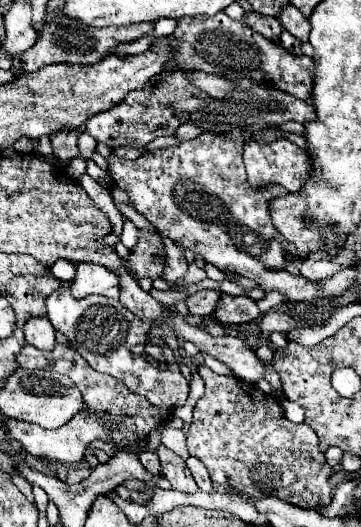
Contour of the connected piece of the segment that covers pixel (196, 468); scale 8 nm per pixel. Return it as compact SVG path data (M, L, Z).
M190 456L190 458L186 460L186 464L188 464L188 470L192 472L198 488L200 488L202 492L210 492L210 490L212 490L212 480L210 480L210 476L208 476L206 466L204 466L196 456Z

